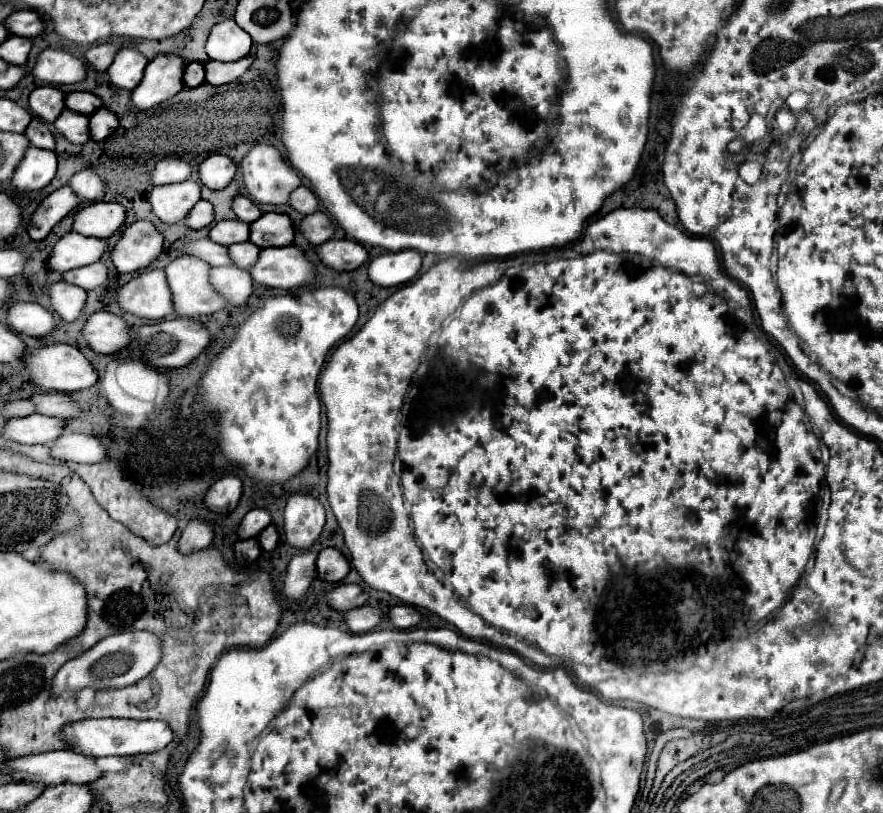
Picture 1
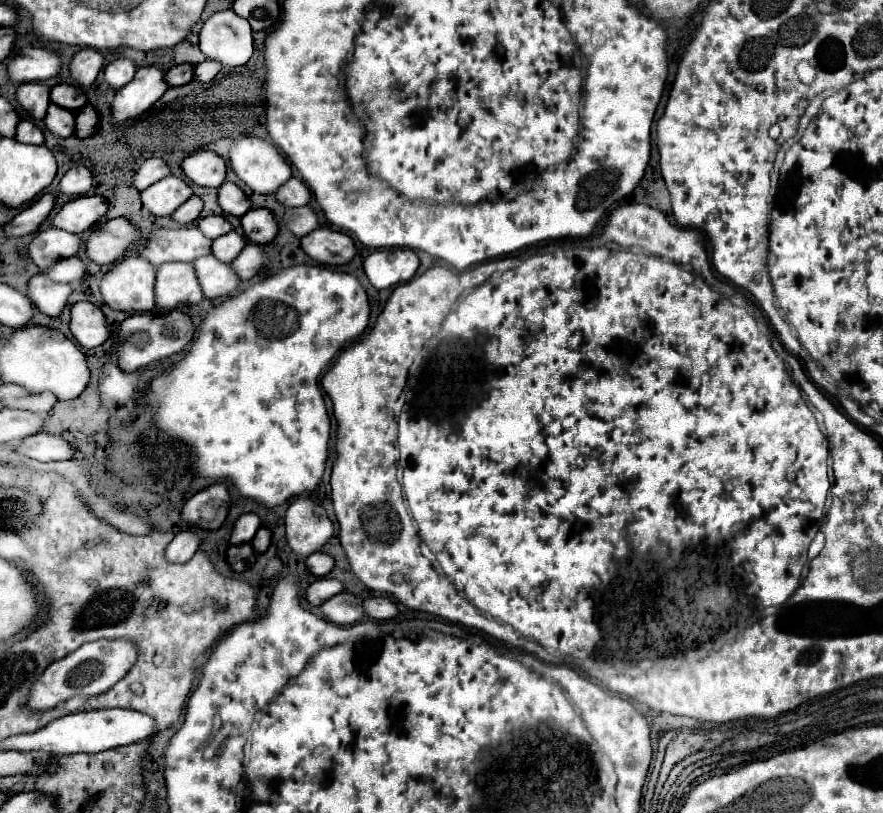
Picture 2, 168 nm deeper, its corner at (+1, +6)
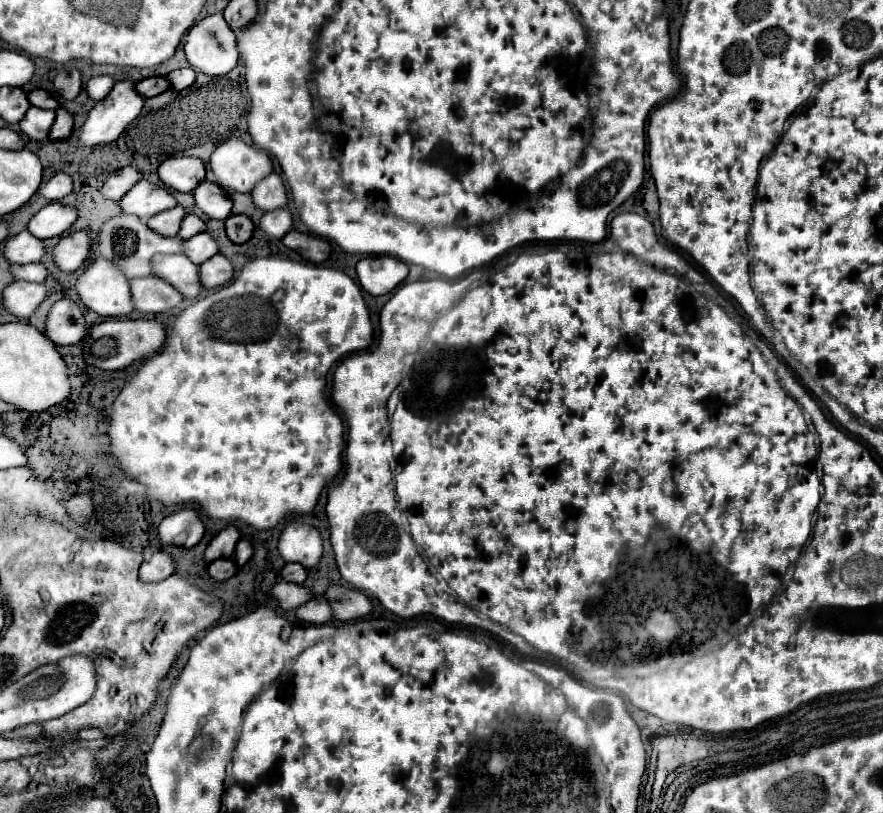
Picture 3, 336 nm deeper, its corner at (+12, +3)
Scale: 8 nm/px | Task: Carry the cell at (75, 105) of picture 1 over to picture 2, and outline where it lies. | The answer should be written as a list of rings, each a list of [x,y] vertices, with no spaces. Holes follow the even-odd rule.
[[[59,84],[51,90],[51,102],[55,102],[61,108],[69,108],[69,110],[79,110],[87,104],[87,94],[71,84]]]

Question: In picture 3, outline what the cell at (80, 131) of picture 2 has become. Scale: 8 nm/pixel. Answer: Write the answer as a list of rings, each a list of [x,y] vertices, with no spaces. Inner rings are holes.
[[[58,107],[58,109],[56,109],[56,121],[54,121],[54,125],[50,127],[48,139],[52,139],[52,141],[68,139],[70,133],[72,133],[72,127],[74,127],[74,119],[72,119],[72,115],[70,115],[66,109]]]

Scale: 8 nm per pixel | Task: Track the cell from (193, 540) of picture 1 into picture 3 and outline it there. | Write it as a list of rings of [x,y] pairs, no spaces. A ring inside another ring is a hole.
[[[158,551],[140,565],[138,575],[140,575],[140,581],[144,581],[144,583],[158,583],[158,581],[164,581],[166,577],[170,577],[172,573],[174,573],[174,561],[170,559],[168,553]]]

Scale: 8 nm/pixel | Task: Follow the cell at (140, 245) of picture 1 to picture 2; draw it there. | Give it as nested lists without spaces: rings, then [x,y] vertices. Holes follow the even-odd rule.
[[[113,218],[101,224],[87,240],[87,256],[97,264],[113,264],[125,252],[145,240],[143,232],[127,218]]]

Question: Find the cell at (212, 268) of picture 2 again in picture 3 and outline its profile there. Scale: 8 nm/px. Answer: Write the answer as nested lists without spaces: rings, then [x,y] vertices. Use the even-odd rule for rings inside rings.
[[[156,255],[152,259],[152,275],[172,283],[186,299],[194,299],[202,293],[198,265],[186,259],[186,255]]]

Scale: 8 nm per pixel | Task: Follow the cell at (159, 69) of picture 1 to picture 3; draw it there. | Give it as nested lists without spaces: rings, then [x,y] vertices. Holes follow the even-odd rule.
[[[118,81],[112,91],[94,105],[86,123],[78,133],[80,147],[96,147],[116,141],[124,129],[140,115],[144,99],[138,95],[134,83]]]

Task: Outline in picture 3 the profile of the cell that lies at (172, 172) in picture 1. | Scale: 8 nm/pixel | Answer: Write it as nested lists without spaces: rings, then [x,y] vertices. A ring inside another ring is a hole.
[[[124,167],[124,169],[118,169],[116,173],[112,173],[106,183],[102,185],[100,193],[104,199],[112,199],[112,201],[120,201],[126,191],[136,183],[140,181],[140,173],[134,169],[134,167]]]

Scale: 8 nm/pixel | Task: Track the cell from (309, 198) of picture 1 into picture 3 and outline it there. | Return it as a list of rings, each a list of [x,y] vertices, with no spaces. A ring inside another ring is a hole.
[[[270,173],[260,183],[256,183],[256,187],[250,191],[250,195],[252,195],[254,205],[262,211],[274,211],[274,209],[286,207],[286,203],[288,203],[286,189],[284,189],[282,177],[278,173]]]

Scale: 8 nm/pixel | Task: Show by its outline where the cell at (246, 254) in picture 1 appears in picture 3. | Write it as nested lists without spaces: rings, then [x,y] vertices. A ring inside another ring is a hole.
[[[198,233],[198,235],[194,235],[194,237],[190,237],[190,239],[184,241],[182,253],[184,253],[192,263],[200,265],[200,263],[208,261],[212,255],[218,253],[218,245],[216,245],[216,241],[212,239],[210,233]]]

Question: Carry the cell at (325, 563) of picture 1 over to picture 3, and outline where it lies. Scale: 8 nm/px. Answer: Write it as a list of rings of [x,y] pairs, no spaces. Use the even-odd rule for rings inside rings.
[[[288,563],[282,569],[282,579],[288,581],[288,583],[302,585],[304,579],[306,579],[306,575],[308,575],[308,571],[304,571],[304,567],[300,567],[300,563]]]

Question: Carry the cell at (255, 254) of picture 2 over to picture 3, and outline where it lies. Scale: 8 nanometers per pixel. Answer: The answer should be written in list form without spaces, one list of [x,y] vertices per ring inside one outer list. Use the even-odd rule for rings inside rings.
[[[218,253],[200,265],[200,283],[206,289],[220,287],[232,279],[232,271],[232,263]]]

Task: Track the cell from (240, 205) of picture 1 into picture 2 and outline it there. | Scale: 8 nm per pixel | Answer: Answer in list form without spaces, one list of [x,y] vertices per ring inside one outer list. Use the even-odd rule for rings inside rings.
[[[223,182],[219,186],[219,204],[221,204],[223,212],[239,216],[239,218],[253,208],[249,198],[245,196],[245,192],[233,182]]]

